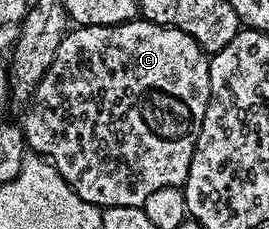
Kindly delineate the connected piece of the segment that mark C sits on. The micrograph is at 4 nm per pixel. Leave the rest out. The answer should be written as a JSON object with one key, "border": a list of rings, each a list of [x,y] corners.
{"border":[[[131,20],[121,22],[118,26],[78,26],[67,33],[66,39],[56,52],[56,60],[52,60],[52,68],[48,68],[40,84],[34,89],[34,96],[25,107],[26,119],[20,122],[26,145],[33,153],[53,164],[56,172],[60,172],[63,180],[72,189],[92,205],[105,208],[107,206],[140,206],[152,192],[160,188],[173,186],[185,187],[188,168],[192,164],[194,149],[204,124],[204,112],[210,99],[210,58],[205,50],[201,50],[184,32],[171,26],[157,26],[154,22]]]}

